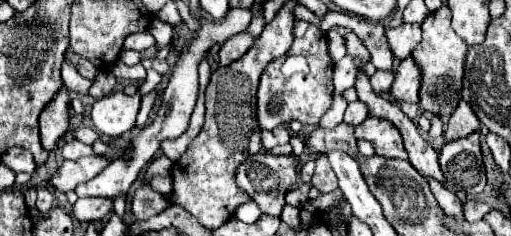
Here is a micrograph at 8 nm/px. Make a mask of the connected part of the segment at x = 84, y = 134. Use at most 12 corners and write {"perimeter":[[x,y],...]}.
{"perimeter":[[80,126],[72,132],[76,139],[87,145],[100,140],[90,127]]}

